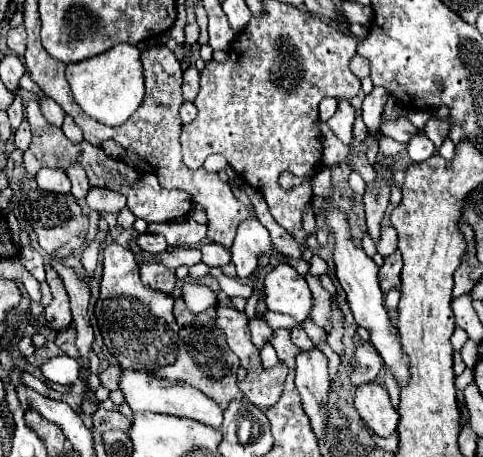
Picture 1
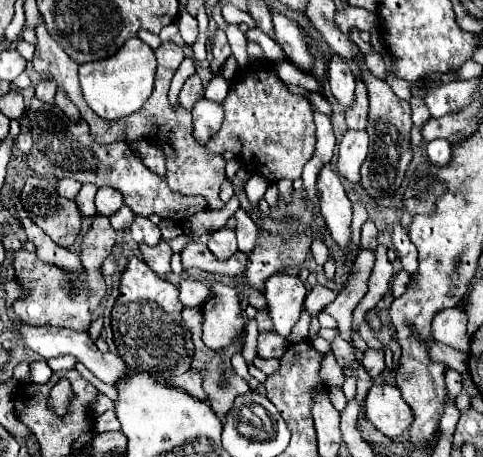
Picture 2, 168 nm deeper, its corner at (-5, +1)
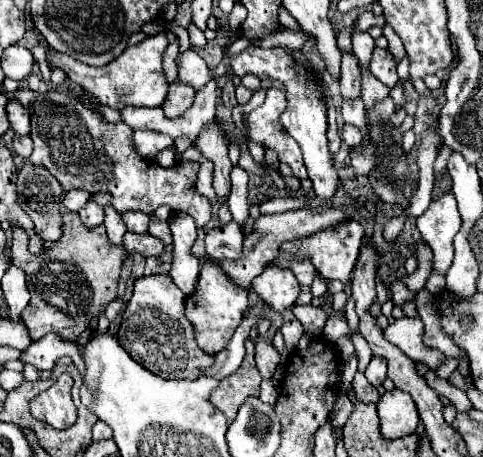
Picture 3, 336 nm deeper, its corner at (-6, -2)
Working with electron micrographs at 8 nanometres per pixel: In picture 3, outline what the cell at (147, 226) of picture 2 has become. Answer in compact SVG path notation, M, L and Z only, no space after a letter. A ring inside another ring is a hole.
M127 210L127 212L121 212L121 220L125 222L127 230L129 232L135 232L135 234L143 234L147 232L147 224L149 224L149 216L145 212L135 212L135 210Z

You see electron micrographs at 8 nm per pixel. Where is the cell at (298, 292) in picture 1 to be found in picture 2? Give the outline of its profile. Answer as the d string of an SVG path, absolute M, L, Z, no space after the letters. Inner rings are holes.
M272 275L266 279L266 301L268 311L274 321L274 329L288 337L290 329L296 325L304 311L306 287L300 277L294 275Z

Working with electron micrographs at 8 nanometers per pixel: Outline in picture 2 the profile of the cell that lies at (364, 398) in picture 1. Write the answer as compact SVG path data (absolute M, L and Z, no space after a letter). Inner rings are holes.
M374 383L364 399L364 413L372 425L390 439L408 431L414 415L400 397L398 389L388 383Z

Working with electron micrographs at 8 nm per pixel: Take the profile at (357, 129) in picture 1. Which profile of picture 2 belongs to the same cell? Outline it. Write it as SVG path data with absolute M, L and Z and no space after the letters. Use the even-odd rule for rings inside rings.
M362 81L356 83L356 103L346 111L346 125L348 129L364 131L368 125L368 97L366 85Z

